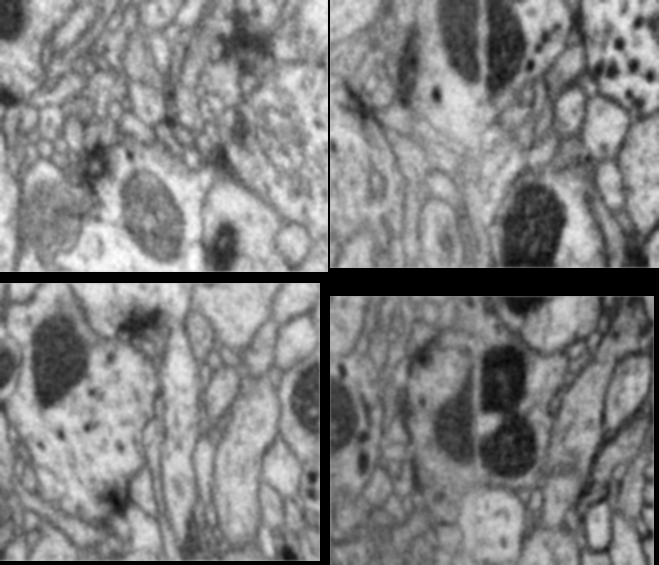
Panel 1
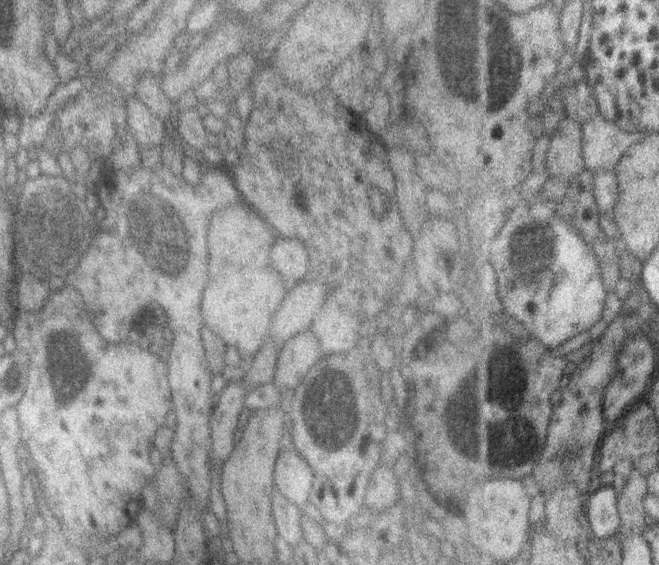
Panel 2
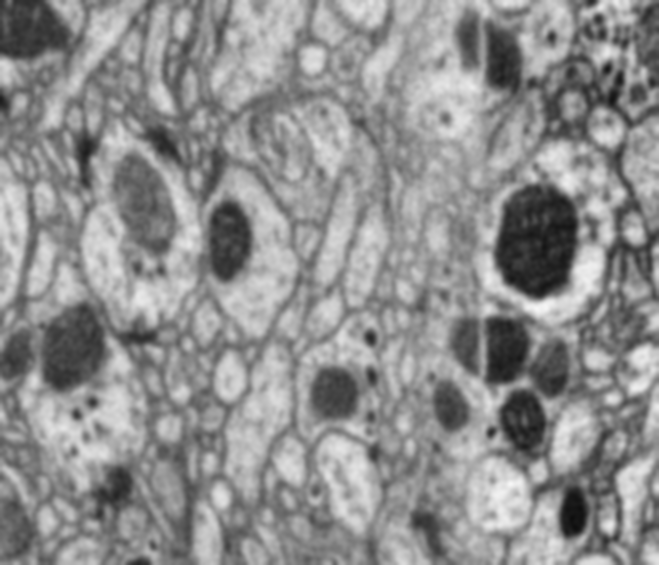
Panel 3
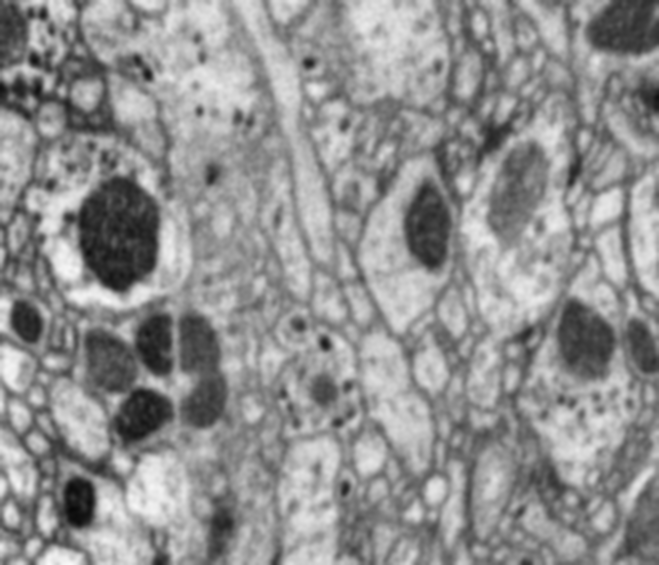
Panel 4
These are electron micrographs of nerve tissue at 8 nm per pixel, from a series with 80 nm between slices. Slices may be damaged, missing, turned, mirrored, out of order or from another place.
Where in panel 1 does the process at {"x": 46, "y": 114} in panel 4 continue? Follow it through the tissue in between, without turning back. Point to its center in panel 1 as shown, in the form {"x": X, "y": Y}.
{"x": 607, "y": 124}

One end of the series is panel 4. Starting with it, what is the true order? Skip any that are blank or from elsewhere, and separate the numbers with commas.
4, 3, 1, 2

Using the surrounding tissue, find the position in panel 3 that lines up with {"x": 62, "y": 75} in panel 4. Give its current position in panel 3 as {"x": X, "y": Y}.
{"x": 596, "y": 75}

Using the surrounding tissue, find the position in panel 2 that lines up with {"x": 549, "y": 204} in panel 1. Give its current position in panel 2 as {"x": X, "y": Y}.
{"x": 549, "y": 219}

